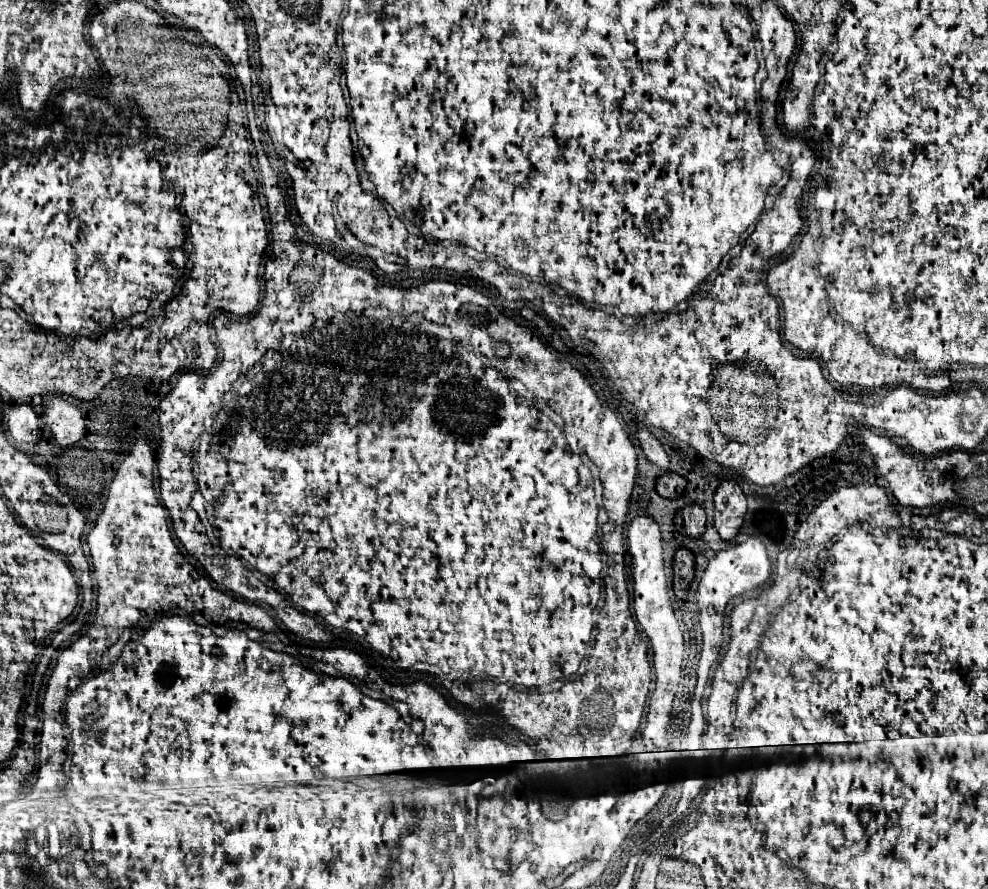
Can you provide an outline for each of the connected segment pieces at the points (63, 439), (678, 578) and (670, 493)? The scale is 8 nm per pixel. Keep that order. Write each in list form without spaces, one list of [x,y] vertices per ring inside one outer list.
[[[48,400],[46,406],[46,424],[50,426],[56,442],[60,446],[74,446],[84,436],[84,418],[80,410],[64,400]]]
[[[678,548],[672,560],[672,572],[674,572],[674,592],[678,592],[680,598],[684,598],[692,578],[694,578],[694,554],[688,548]]]
[[[662,474],[656,482],[656,490],[662,498],[678,498],[686,488],[686,480],[678,474]]]

